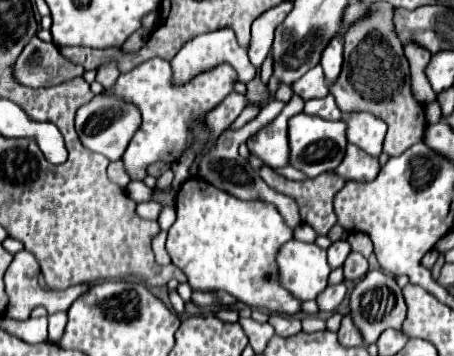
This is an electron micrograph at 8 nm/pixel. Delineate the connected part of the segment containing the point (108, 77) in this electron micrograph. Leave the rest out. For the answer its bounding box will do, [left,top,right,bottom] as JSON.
[96,65,118,89]

